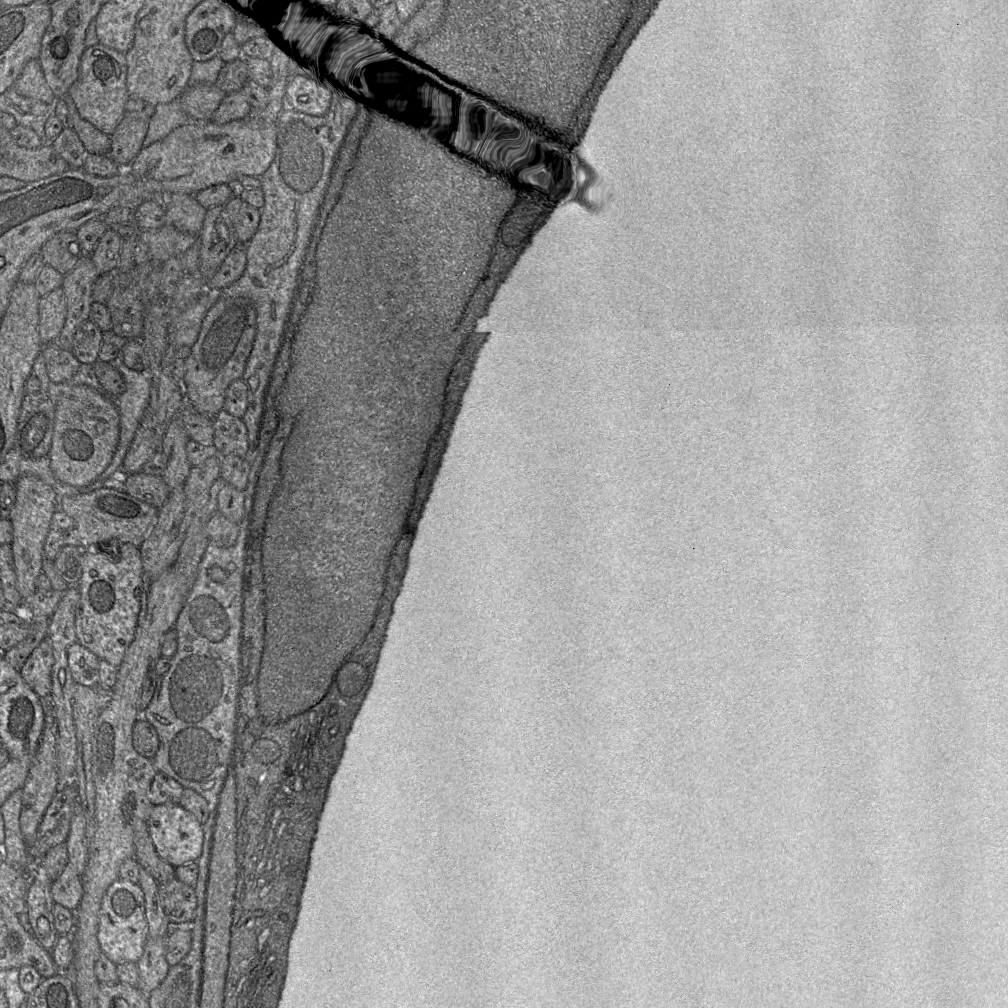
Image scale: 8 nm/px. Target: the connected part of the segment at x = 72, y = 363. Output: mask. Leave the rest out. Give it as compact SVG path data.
M54 340L44 345L41 353L45 360L49 380L53 383L69 381L81 366L73 352L59 348Z

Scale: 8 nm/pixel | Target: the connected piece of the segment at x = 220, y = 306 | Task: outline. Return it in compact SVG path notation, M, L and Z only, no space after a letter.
M221 296L208 311L191 355L185 359L186 374L181 380L186 402L193 411L214 418L224 409L227 388L244 375L255 343L258 322L258 305L249 296Z

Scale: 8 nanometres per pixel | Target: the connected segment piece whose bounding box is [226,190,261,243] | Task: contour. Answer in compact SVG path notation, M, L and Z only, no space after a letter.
M241 190L227 204L239 242L249 242L258 230L261 211L241 196Z

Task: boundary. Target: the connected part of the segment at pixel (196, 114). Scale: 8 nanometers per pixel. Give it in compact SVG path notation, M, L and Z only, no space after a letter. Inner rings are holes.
M215 84L191 85L180 97L181 107L191 120L210 120L226 95Z

